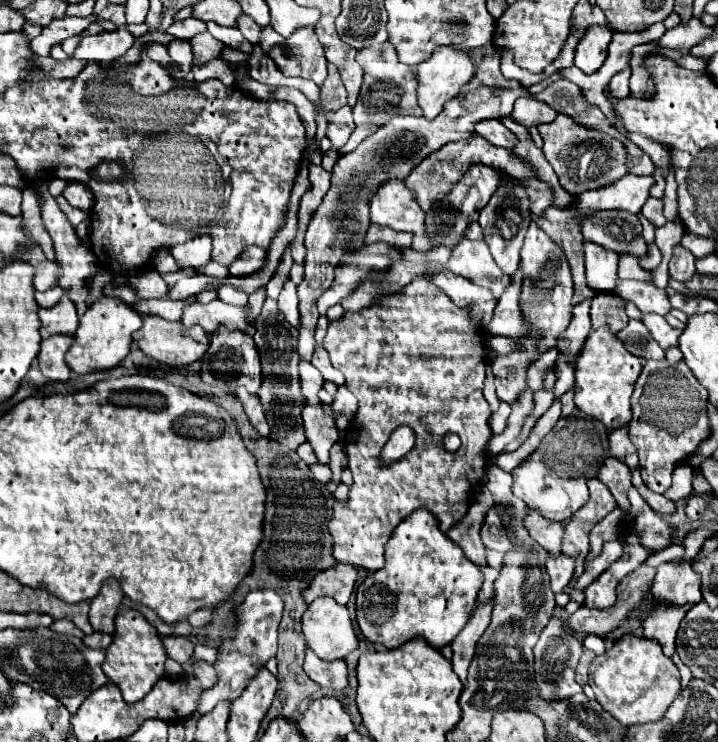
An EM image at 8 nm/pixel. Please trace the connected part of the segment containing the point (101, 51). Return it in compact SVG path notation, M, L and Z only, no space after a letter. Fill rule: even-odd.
M120 26L114 32L102 32L96 36L86 36L74 52L78 60L96 60L104 66L112 64L116 58L124 56L126 50L134 44L134 36L126 26Z

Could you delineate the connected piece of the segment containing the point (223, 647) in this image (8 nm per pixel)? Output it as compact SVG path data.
M252 590L246 600L234 610L234 638L224 638L218 646L218 658L216 658L216 672L218 672L218 684L206 690L200 698L198 712L206 714L210 712L220 700L236 700L242 690L248 686L248 682L254 678L254 674L272 658L278 650L278 624L282 618L284 602L274 590Z

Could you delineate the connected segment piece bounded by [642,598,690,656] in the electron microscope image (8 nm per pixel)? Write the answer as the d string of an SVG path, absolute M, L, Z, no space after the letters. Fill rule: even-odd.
M648 598L642 604L642 610L646 612L646 618L642 620L646 638L654 638L660 642L666 656L672 656L676 652L676 632L678 624L684 618L684 614L690 610L690 606L656 606L652 598Z

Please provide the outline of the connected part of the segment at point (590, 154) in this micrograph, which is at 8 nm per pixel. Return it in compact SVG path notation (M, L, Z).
M558 114L554 122L538 126L538 132L544 140L542 152L546 160L552 164L554 172L562 188L570 194L580 194L582 190L596 190L598 186L608 186L618 178L628 174L628 152L624 144L600 144L590 138L592 130L582 128L574 122L574 118L566 118L566 114Z

